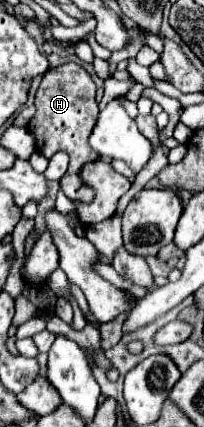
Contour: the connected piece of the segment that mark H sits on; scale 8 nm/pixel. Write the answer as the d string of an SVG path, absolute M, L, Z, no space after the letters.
M70 61L66 64L48 70L42 77L34 104L36 104L36 114L28 124L28 130L36 138L36 148L42 152L46 158L56 154L58 150L68 152L70 156L70 168L62 176L60 184L64 186L64 194L70 200L80 200L80 202L90 202L92 200L92 190L84 188L78 180L78 172L86 162L92 162L98 158L98 154L88 146L88 136L96 124L98 118L98 104L94 100L96 96L96 86L90 74L79 64Z

